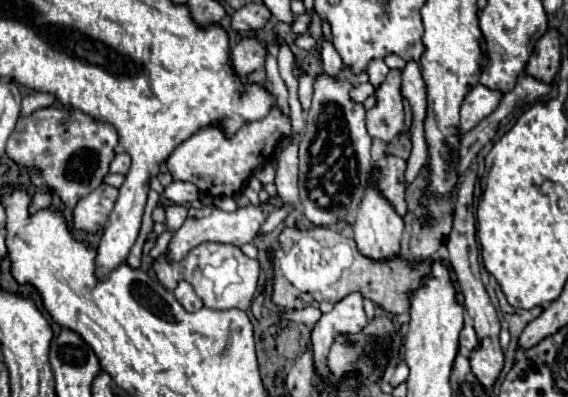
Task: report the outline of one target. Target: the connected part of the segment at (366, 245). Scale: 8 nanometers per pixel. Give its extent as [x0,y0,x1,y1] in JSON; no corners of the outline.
[353,184,403,260]

